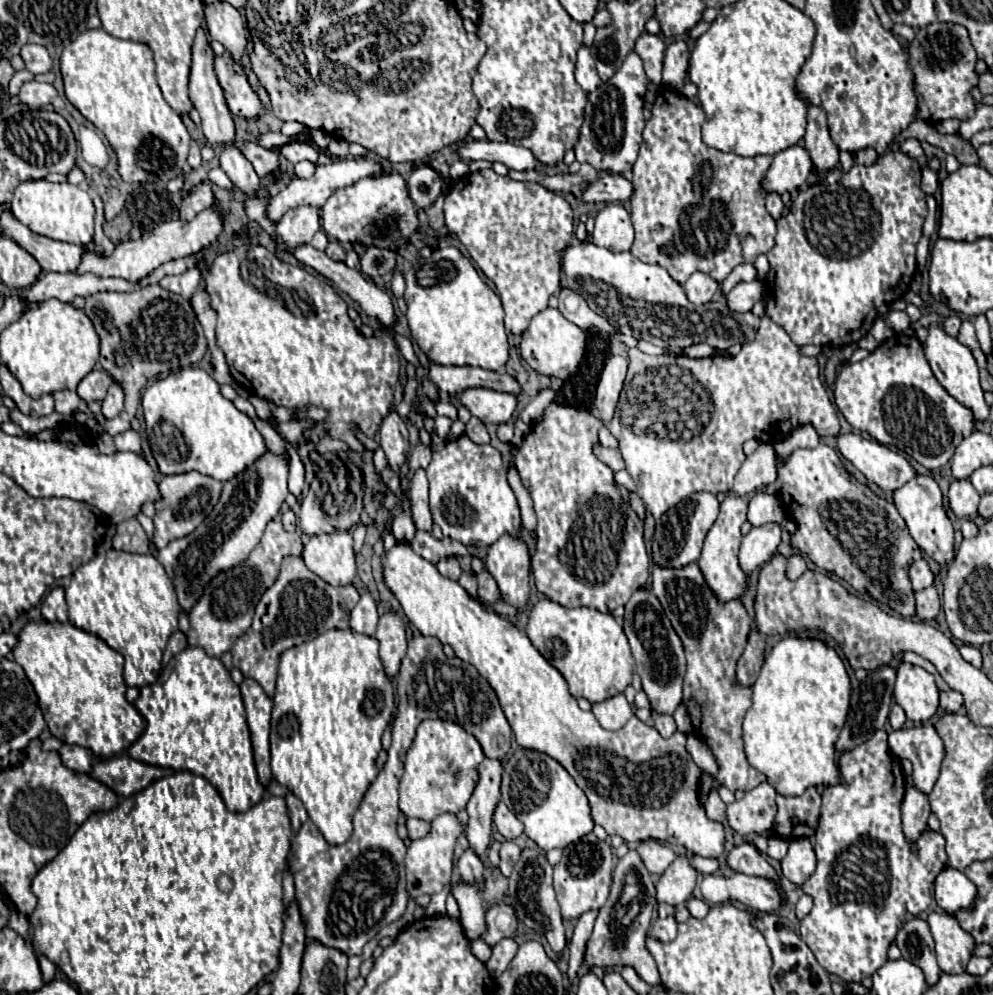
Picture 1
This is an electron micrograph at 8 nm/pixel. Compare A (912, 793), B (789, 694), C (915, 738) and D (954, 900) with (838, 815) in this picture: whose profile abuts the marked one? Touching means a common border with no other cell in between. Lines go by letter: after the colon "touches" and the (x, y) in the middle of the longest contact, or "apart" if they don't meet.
A: touches (902, 823)
B: touches (838, 774)
C: touches (888, 745)
D: touches (934, 881)

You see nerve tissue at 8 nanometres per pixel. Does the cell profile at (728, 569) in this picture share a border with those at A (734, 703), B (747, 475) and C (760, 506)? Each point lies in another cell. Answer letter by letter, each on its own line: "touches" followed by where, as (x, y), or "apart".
A: touches (711, 586)
B: touches (739, 495)
C: touches (747, 509)

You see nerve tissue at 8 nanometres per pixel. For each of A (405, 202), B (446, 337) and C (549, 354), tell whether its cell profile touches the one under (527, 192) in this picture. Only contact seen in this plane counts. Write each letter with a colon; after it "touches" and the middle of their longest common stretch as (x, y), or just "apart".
A: apart
B: touches (503, 311)
C: touches (533, 317)

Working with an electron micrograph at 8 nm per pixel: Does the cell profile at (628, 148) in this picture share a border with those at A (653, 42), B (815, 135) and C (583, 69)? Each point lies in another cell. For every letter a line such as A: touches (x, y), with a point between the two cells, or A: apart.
A: touches (642, 64)
B: apart
C: touches (595, 90)

